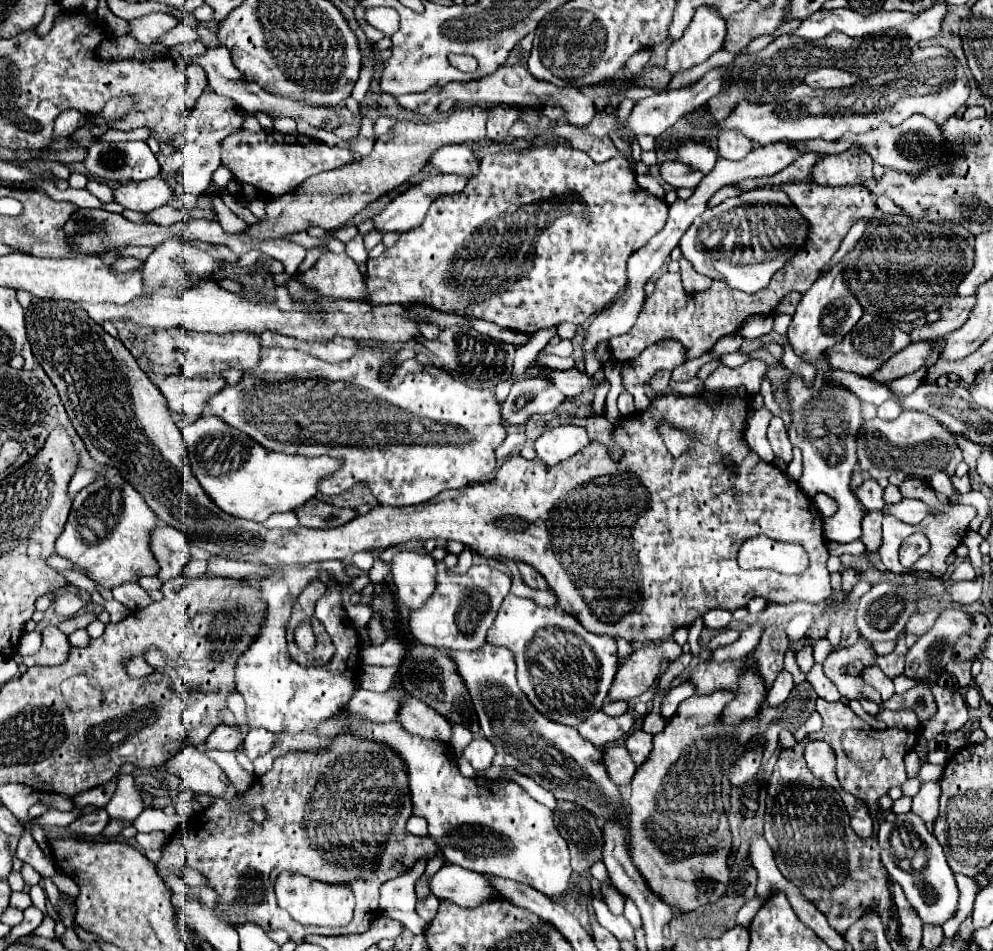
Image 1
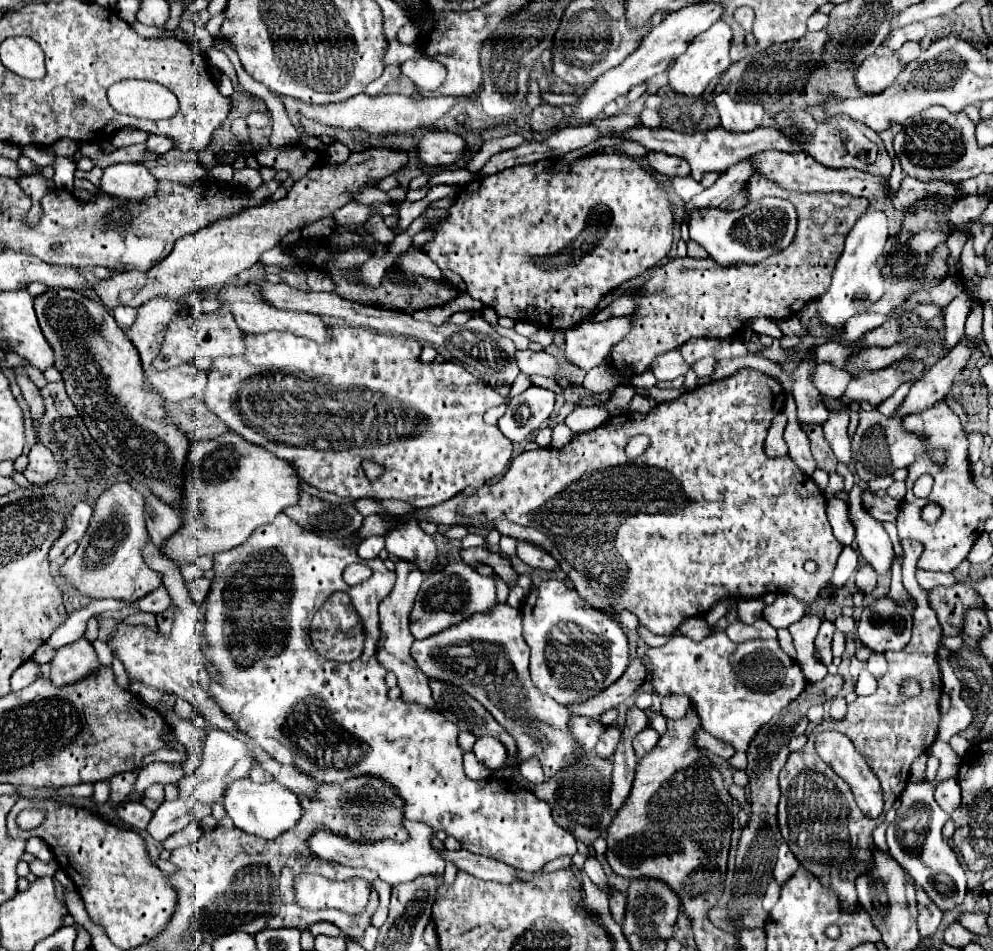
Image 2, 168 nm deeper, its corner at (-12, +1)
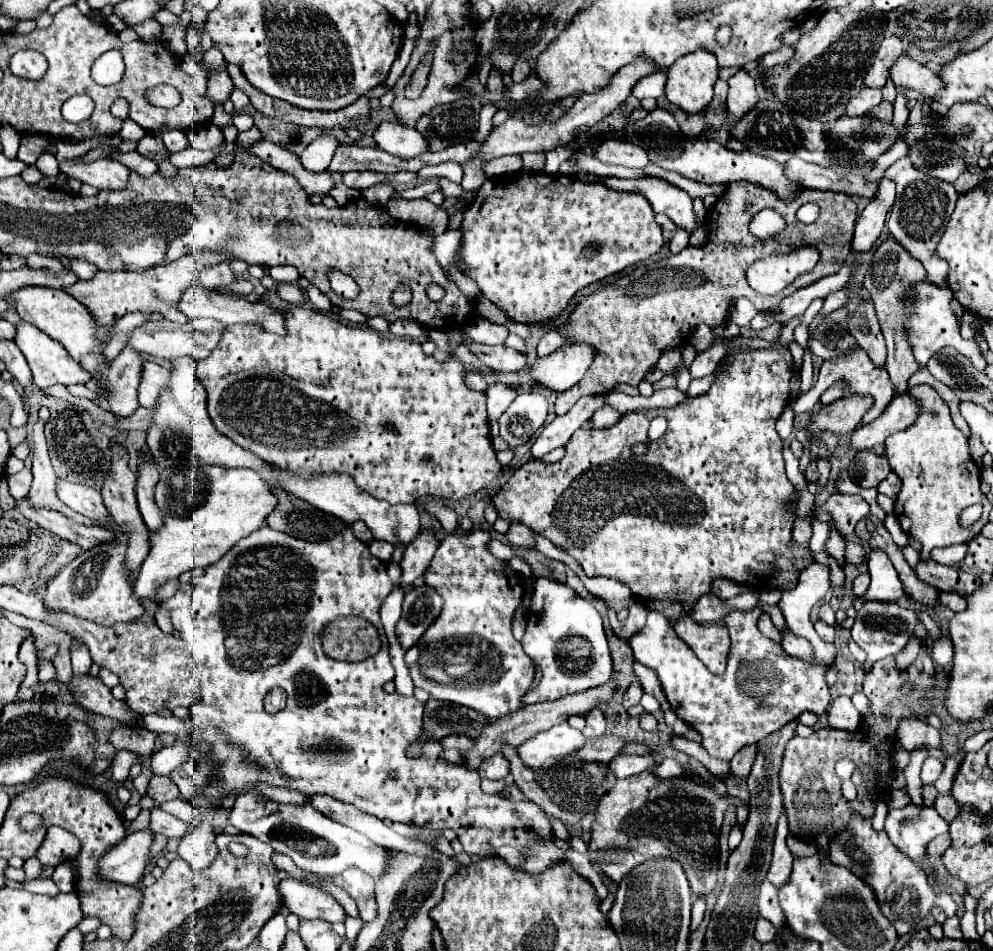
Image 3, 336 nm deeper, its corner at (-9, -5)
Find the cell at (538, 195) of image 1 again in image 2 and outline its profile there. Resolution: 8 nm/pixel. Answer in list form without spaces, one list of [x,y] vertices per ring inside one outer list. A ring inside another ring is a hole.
[[[589,152],[573,162],[565,162],[565,160],[541,160],[537,164],[523,164],[523,166],[513,166],[507,168],[499,174],[481,178],[481,180],[473,180],[469,184],[465,184],[457,196],[455,196],[455,204],[449,208],[449,216],[439,222],[429,226],[433,230],[433,238],[429,242],[423,244],[423,252],[435,260],[435,264],[441,270],[451,270],[455,274],[461,276],[461,280],[467,286],[467,294],[475,300],[481,300],[483,304],[495,308],[495,312],[501,318],[511,318],[511,320],[523,320],[523,322],[539,322],[543,326],[547,326],[549,330],[569,330],[585,320],[589,320],[599,302],[615,292],[621,284],[629,282],[631,278],[641,276],[643,272],[647,272],[649,268],[653,268],[657,262],[661,262],[669,250],[671,250],[671,242],[673,242],[673,232],[675,226],[679,224],[679,218],[673,212],[671,200],[665,192],[665,186],[651,174],[651,170],[647,170],[645,166],[641,166],[635,158],[625,156],[625,154],[617,154],[617,152]]]

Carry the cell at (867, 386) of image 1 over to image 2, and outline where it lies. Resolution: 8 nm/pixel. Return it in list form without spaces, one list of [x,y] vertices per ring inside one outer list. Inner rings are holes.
[[[755,318],[755,320],[751,320],[751,328],[755,330],[755,332],[759,332],[759,334],[769,334],[771,338],[775,338],[775,340],[781,340],[785,334],[779,330],[779,326],[773,322],[773,320],[769,320],[769,318]]]

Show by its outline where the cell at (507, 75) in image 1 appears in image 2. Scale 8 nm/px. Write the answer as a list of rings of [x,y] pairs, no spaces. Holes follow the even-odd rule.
[[[481,88],[469,96],[433,96],[433,98],[415,98],[415,96],[403,96],[403,94],[379,94],[379,96],[367,96],[359,94],[353,96],[341,104],[325,104],[325,106],[313,106],[313,104],[301,104],[293,98],[283,98],[289,118],[295,118],[297,112],[305,114],[311,120],[321,122],[323,126],[331,126],[337,134],[343,132],[367,132],[367,134],[387,134],[387,132],[403,132],[413,130],[419,126],[433,126],[439,118],[443,118],[451,106],[459,100],[477,100],[481,94]]]

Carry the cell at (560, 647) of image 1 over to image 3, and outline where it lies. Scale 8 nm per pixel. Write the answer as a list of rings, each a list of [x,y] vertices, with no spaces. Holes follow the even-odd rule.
[[[548,578],[536,580],[522,648],[542,668],[542,680],[534,692],[524,696],[524,704],[558,700],[568,694],[600,686],[612,678],[612,658],[602,616],[566,584],[552,582]]]

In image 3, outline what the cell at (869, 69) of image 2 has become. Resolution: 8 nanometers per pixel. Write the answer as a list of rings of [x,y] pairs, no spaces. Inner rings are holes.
[[[900,56],[896,60],[896,64],[890,70],[890,76],[898,92],[906,92],[914,88],[924,94],[928,106],[934,102],[936,92],[942,90],[942,80],[938,78],[938,74],[908,56]]]

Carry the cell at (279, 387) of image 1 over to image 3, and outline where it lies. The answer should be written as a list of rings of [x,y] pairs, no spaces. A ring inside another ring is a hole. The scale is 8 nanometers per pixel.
[[[292,306],[292,308],[276,308],[276,312],[282,314],[286,334],[270,334],[264,332],[260,324],[234,324],[228,326],[222,334],[222,340],[218,348],[210,354],[210,358],[204,358],[198,362],[198,378],[202,380],[206,392],[208,392],[208,414],[212,418],[212,424],[216,430],[220,430],[224,436],[228,436],[238,446],[252,450],[262,460],[294,470],[302,476],[310,476],[314,472],[348,472],[354,476],[356,484],[372,494],[378,500],[386,500],[390,504],[410,504],[420,496],[436,496],[442,500],[460,500],[464,496],[476,494],[480,488],[488,486],[500,472],[500,462],[496,460],[496,450],[492,448],[490,440],[490,428],[488,428],[488,414],[486,414],[486,394],[474,392],[464,384],[464,364],[454,356],[446,362],[436,362],[432,356],[426,356],[422,352],[422,346],[418,342],[410,342],[404,338],[384,338],[382,334],[370,330],[370,328],[354,328],[346,326],[340,316],[316,312],[312,308],[304,306]]]

